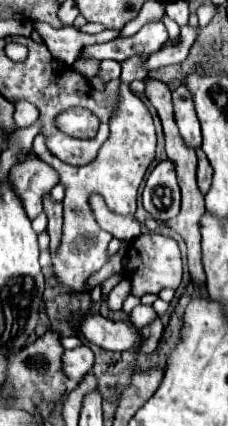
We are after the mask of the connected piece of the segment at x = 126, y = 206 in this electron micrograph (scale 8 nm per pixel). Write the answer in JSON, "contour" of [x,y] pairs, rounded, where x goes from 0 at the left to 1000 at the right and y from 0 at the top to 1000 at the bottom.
{"contour":[[[592,129],[531,148],[531,162],[539,162],[531,167],[531,237],[504,251],[504,270],[478,284],[487,317],[461,331],[461,340],[443,340],[443,359],[425,359],[425,369],[390,387],[320,392],[320,387],[294,387],[294,383],[241,373],[241,364],[215,359],[189,317],[162,317],[154,336],[145,336],[162,369],[206,378],[224,392],[241,392],[268,411],[268,430],[285,434],[276,561],[268,561],[250,594],[224,599],[224,613],[232,613],[241,650],[329,688],[364,688],[373,660],[469,617],[469,575],[496,561],[469,542],[434,538],[408,500],[399,500],[399,486],[382,477],[382,462],[399,453],[434,453],[434,458],[452,458],[469,486],[496,500],[583,505],[592,477],[601,477],[601,444],[636,415],[645,392],[680,373],[689,326],[680,326],[680,298],[671,298],[662,265],[645,261],[627,237],[610,228],[592,228],[566,209],[566,190],[645,176],[636,143],[645,143],[645,134]]]}

